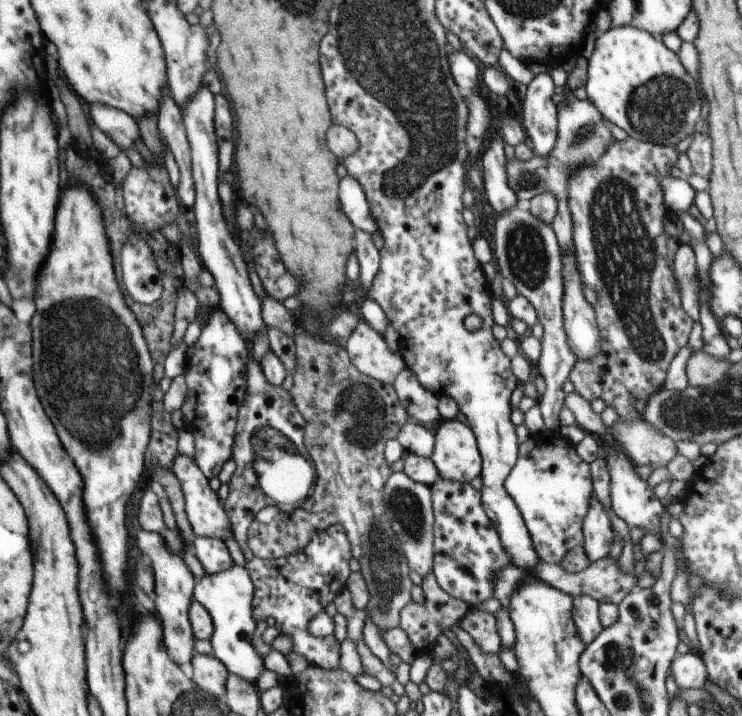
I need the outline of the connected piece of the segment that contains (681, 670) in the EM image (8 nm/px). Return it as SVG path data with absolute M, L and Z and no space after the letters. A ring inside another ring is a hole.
M697 652L678 655L672 661L670 675L681 688L705 688L709 674L706 663Z

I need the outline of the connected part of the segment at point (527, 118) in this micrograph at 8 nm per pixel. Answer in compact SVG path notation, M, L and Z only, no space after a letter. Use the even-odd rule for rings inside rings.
M540 73L528 84L522 110L522 124L529 146L536 155L548 156L558 139L557 106L552 101L554 82L548 73Z

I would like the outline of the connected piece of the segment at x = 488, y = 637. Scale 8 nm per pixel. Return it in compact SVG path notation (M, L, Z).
M470 608L458 624L472 636L474 642L486 654L498 653L501 649L501 638L495 615Z

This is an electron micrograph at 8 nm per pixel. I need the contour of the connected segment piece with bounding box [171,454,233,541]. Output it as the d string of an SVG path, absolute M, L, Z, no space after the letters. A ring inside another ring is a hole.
M177 454L171 464L185 496L185 511L196 537L212 537L225 541L233 536L230 519L220 507L218 493L210 487L209 478L198 468L195 459Z

